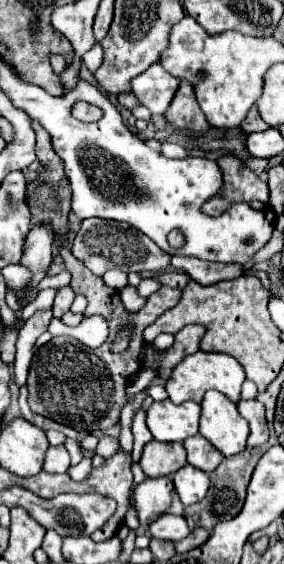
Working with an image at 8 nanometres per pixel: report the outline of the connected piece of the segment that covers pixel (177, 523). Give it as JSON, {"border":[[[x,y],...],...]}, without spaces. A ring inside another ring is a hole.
{"border":[[[161,514],[151,526],[149,532],[153,538],[161,538],[161,540],[171,540],[171,542],[179,542],[183,540],[191,530],[185,522],[183,516],[175,516],[175,514]]]}

